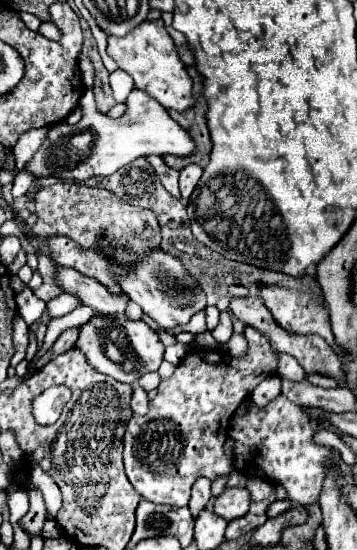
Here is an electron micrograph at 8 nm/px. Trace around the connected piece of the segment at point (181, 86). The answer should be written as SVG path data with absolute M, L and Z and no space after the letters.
M161 19L143 21L125 37L109 37L107 53L115 59L119 69L127 71L133 77L137 89L155 97L159 103L163 103L163 107L183 113L195 105L193 79L189 77L185 63L179 59L179 53L175 53L175 43L165 31Z

